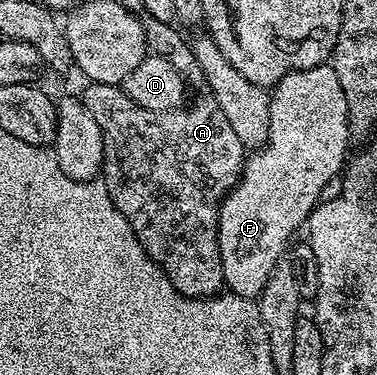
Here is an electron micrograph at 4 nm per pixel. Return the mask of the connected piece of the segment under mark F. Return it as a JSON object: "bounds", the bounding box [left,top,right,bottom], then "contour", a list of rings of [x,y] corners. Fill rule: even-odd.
{"bounds":[218,64,352,300],"contour":[[[328,64],[285,74],[277,86],[273,87],[270,111],[272,120],[266,144],[247,157],[246,164],[242,167],[242,177],[226,195],[218,210],[218,247],[225,289],[231,295],[251,300],[259,297],[278,262],[283,261],[285,254],[282,253],[285,252],[286,245],[287,250],[291,245],[290,237],[305,227],[310,213],[323,201],[327,193],[326,185],[343,173],[348,162],[346,149],[352,143],[344,88],[340,88],[340,80],[336,80],[336,72]]]}

